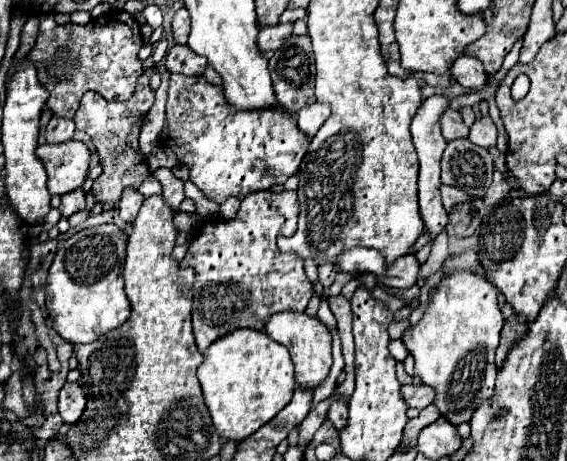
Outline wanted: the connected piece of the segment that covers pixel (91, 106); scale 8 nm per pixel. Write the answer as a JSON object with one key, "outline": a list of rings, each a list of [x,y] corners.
{"outline":[[[156,67],[146,69],[140,77],[140,85],[138,85],[134,97],[130,97],[124,103],[108,103],[106,99],[102,99],[94,91],[84,93],[80,107],[74,115],[76,129],[80,129],[92,137],[96,151],[100,155],[100,163],[104,165],[104,173],[94,181],[94,195],[100,203],[116,205],[120,199],[120,193],[126,187],[138,189],[140,183],[150,177],[148,165],[146,165],[144,157],[138,153],[138,135],[140,135],[140,125],[142,125],[146,113],[150,111],[150,107],[154,103],[154,91],[148,85],[150,77],[154,73],[156,73]]]}

